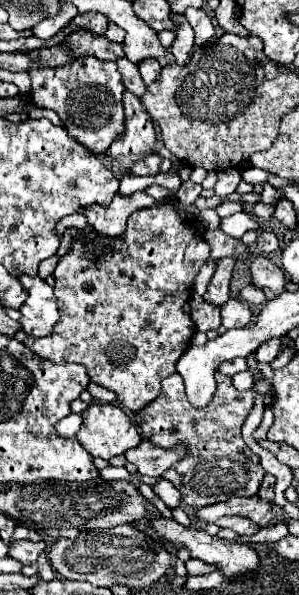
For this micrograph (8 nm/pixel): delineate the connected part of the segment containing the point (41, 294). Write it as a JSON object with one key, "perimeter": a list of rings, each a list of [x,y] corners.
{"perimeter":[[[20,276],[22,286],[28,290],[28,300],[20,306],[20,326],[28,336],[48,336],[58,322],[58,306],[52,292],[40,276]]]}

